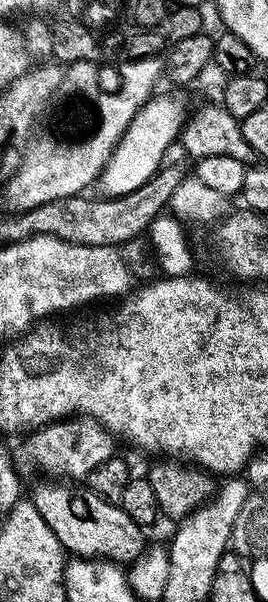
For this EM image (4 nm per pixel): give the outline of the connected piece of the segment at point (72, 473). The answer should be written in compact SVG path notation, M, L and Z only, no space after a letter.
M74 416L51 426L43 426L32 436L28 446L29 460L48 474L61 474L64 480L87 479L88 474L98 468L98 464L110 460L117 453L118 442L113 434L101 422L87 416Z

